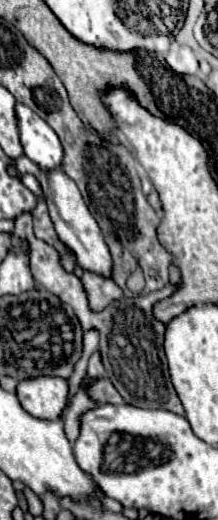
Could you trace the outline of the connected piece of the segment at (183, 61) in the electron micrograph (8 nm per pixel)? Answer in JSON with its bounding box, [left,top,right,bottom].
[166,44,200,74]

